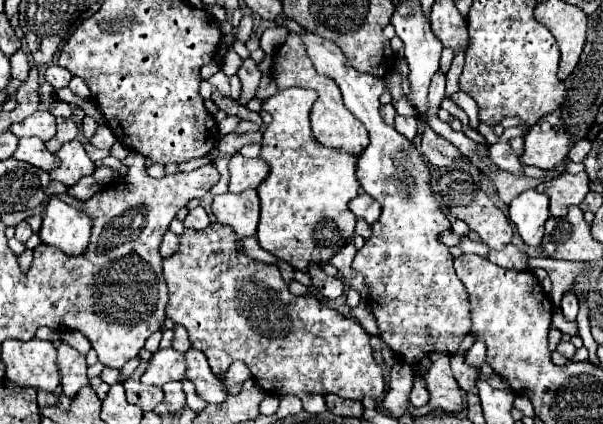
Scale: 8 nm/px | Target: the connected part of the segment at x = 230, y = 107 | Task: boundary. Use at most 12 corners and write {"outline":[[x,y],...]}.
{"outline":[[213,92],[211,100],[227,116],[235,116],[239,110],[233,98],[225,98]]}

